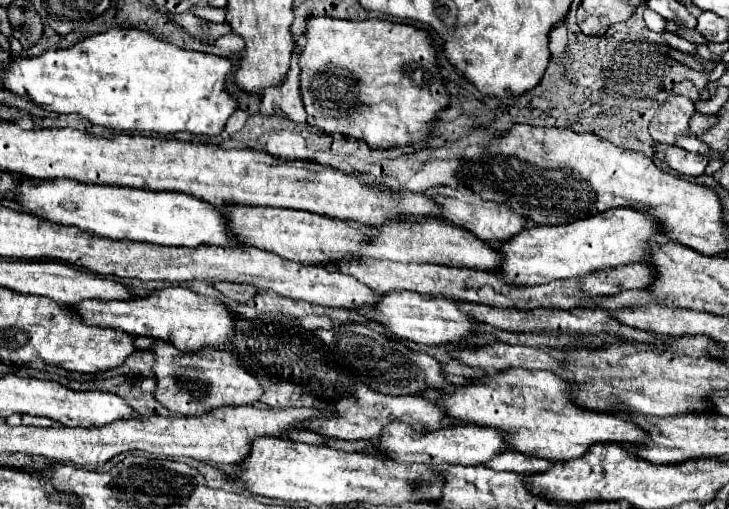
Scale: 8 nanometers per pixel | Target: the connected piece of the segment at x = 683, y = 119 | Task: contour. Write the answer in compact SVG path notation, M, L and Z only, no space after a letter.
M670 94L650 124L650 134L656 142L674 144L676 136L688 134L688 120L694 114L692 102L686 96Z

